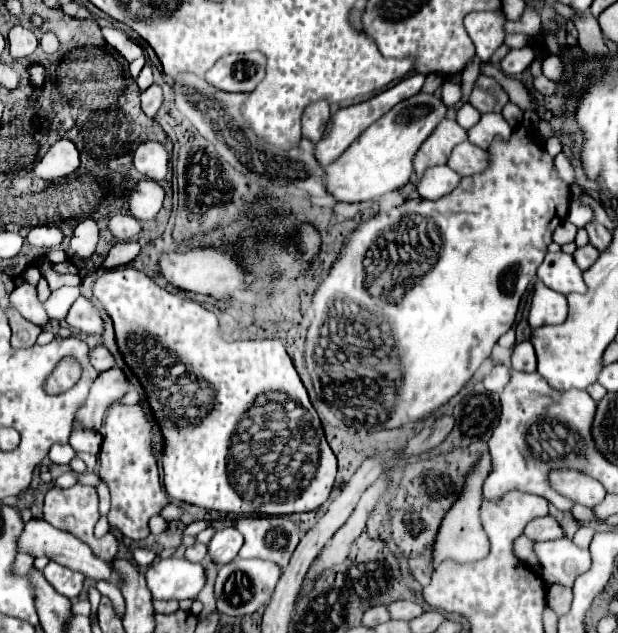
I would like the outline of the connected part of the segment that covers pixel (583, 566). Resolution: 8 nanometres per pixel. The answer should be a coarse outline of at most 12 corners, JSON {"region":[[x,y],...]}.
{"region":[[572,539],[536,543],[550,585],[572,587],[590,551]]}

